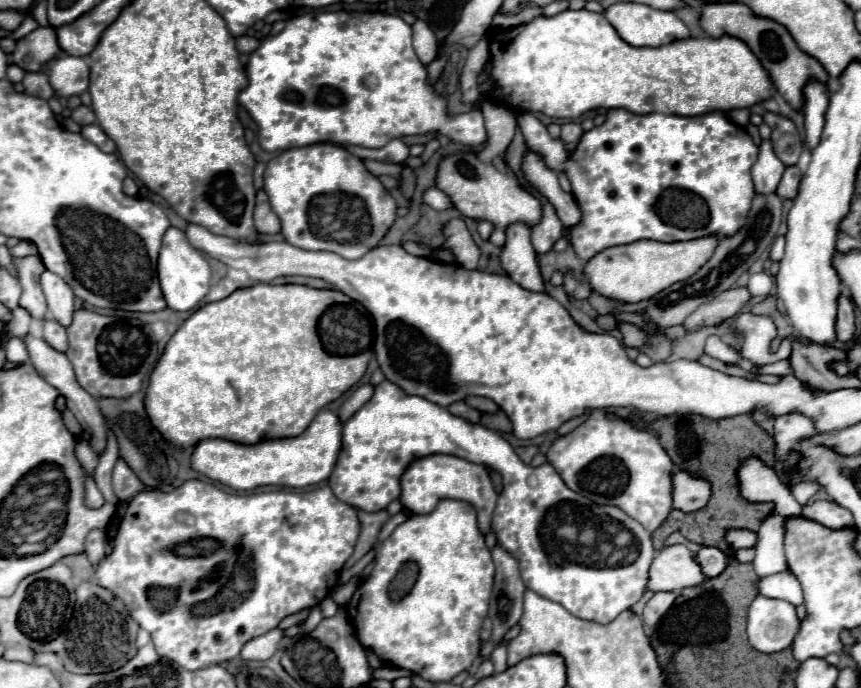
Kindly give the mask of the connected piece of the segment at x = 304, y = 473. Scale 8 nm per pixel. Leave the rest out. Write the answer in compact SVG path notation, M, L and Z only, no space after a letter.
M321 410L311 426L295 436L281 440L263 440L253 446L229 442L229 440L203 440L193 450L193 468L207 478L231 486L235 490L253 490L257 486L287 486L287 488L305 488L327 480L337 464L341 450L341 432L343 424L339 414L333 410Z

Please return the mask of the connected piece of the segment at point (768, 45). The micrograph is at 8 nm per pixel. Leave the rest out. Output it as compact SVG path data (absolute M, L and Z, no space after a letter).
M731 2L731 4L707 4L703 8L703 14L701 14L701 28L711 38L733 36L733 38L743 40L751 48L751 52L759 58L763 68L767 70L775 90L795 110L801 110L801 88L805 88L805 80L809 80L809 76L817 76L817 80L821 80L821 84L827 86L829 74L823 70L823 66L815 58L805 54L795 44L789 30L783 24L779 24L779 22L775 22L771 18L761 18L761 16L753 14L753 10L747 8L745 4L737 4L737 2Z

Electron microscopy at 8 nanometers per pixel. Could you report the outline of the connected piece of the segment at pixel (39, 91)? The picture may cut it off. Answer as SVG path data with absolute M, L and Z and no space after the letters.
M29 72L23 76L23 82L25 86L25 94L29 96L37 96L37 98L43 98L43 100L49 100L53 96L53 88L49 84L49 78L45 72Z

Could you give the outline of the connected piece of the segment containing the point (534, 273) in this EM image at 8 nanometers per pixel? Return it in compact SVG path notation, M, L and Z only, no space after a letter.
M511 224L507 228L507 242L499 254L499 262L507 276L521 288L545 292L545 284L537 266L537 252L531 246L529 234L531 230L525 224Z

